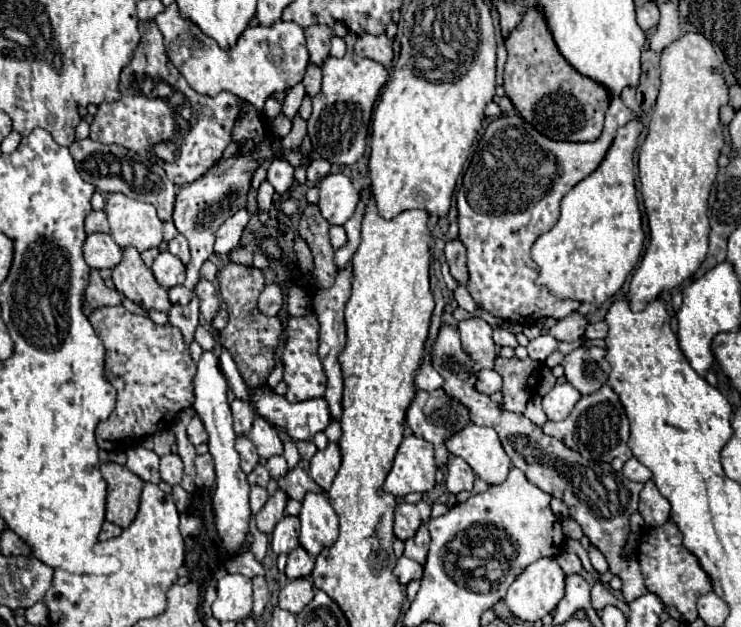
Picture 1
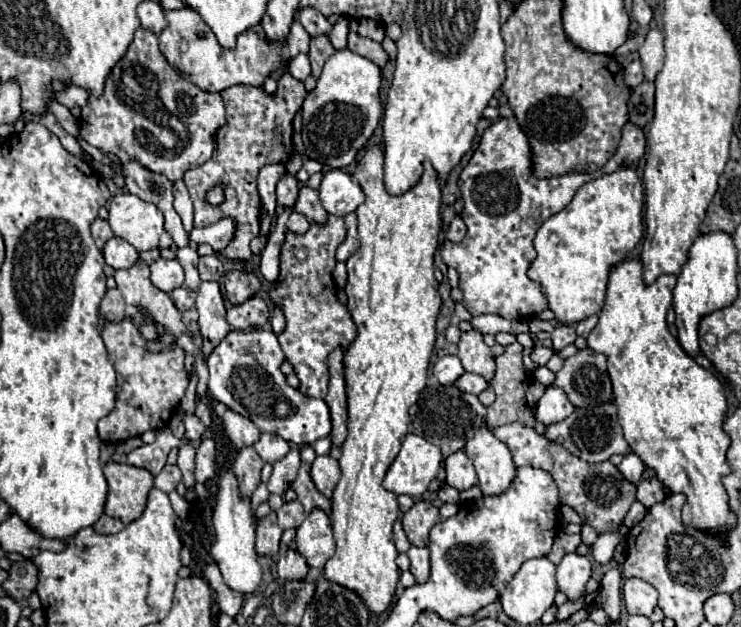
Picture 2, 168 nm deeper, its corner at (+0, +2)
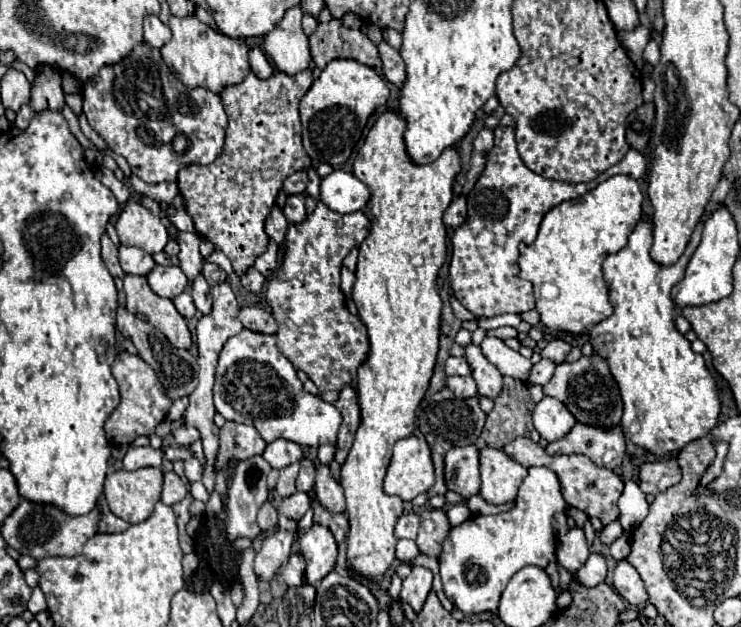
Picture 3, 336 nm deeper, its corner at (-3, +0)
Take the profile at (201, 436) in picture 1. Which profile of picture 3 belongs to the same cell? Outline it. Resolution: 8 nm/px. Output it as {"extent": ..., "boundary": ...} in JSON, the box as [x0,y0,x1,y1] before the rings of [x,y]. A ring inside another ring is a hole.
{"extent":[173,423,199,447],"boundary":[[[183,423],[181,427],[177,427],[177,429],[173,431],[173,437],[175,437],[175,443],[177,443],[177,445],[189,447],[191,443],[195,443],[195,441],[199,439],[199,431],[197,431],[195,427]]]}

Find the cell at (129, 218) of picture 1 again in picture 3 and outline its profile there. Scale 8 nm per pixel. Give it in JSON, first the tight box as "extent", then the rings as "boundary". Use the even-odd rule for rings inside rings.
{"extent":[115,201,169,255],"boundary":[[[129,201],[121,209],[115,229],[121,245],[139,247],[151,255],[163,251],[169,241],[167,229],[161,219],[135,201]]]}

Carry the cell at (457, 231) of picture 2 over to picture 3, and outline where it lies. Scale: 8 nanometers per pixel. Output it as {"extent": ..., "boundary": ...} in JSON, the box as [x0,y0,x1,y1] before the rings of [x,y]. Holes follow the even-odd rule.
{"extent":[443,195,467,229],"boundary":[[[457,195],[451,205],[447,207],[447,213],[443,215],[443,221],[449,229],[455,229],[459,225],[465,223],[465,217],[467,217],[467,209],[465,209],[465,197],[463,195]]]}

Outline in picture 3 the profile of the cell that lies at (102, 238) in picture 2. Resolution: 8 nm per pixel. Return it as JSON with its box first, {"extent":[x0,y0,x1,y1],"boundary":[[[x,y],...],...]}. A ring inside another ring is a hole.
{"extent":[101,233,125,277],"boundary":[[[105,233],[103,237],[101,237],[101,255],[103,255],[103,261],[105,261],[105,265],[107,265],[107,269],[111,271],[111,275],[113,277],[125,277],[125,271],[121,269],[121,265],[119,265],[119,259],[117,259],[117,247],[113,245],[113,241],[109,239],[109,235]]]}

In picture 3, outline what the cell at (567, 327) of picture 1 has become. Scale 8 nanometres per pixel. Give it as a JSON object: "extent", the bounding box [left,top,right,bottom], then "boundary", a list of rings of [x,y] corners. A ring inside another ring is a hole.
{"extent":[541,339,571,363],"boundary":[[[557,339],[557,341],[551,341],[551,343],[547,343],[547,345],[543,347],[541,355],[543,355],[545,359],[551,359],[551,361],[555,361],[555,363],[563,363],[563,361],[567,359],[569,351],[571,351],[571,345],[569,345],[567,341],[563,341],[563,339]]]}

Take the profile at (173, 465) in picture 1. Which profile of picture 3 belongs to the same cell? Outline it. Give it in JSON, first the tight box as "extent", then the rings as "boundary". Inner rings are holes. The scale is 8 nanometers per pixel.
{"extent":[161,473,187,505],"boundary":[[[165,473],[165,483],[163,483],[163,495],[161,495],[161,501],[165,505],[175,505],[179,503],[183,497],[187,495],[187,489],[183,485],[183,481],[173,473]]]}

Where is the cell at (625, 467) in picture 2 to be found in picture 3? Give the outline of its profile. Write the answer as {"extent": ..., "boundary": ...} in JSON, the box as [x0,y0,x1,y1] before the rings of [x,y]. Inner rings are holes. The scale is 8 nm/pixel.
{"extent":[617,481,649,531],"boundary":[[[635,481],[625,483],[617,507],[619,507],[619,523],[623,525],[625,531],[635,531],[649,513],[649,503],[645,501],[645,493],[639,489]]]}

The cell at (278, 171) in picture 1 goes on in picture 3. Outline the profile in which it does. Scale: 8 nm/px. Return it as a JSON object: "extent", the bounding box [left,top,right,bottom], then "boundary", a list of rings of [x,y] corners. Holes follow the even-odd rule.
{"extent":[283,195,307,225],"boundary":[[[291,195],[287,197],[287,203],[283,207],[283,213],[289,223],[297,225],[307,219],[307,209],[305,209],[305,195]]]}

